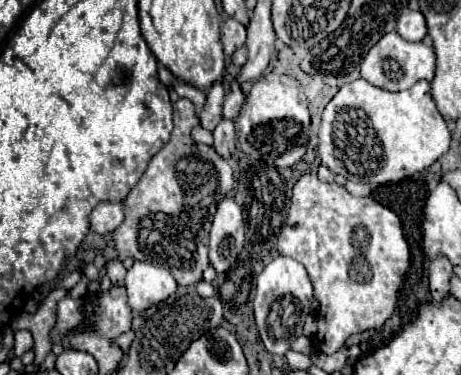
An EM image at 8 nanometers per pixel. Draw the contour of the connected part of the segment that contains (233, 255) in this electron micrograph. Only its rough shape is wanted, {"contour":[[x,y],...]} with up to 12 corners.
{"contour":[[223,197],[211,225],[209,259],[229,271],[245,245],[243,211]]}

